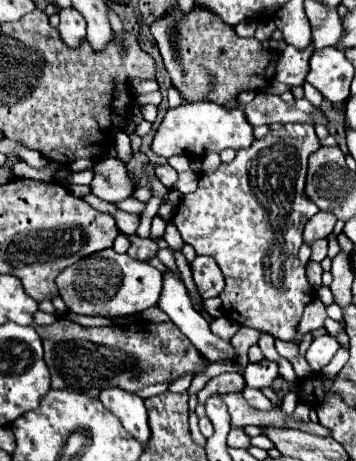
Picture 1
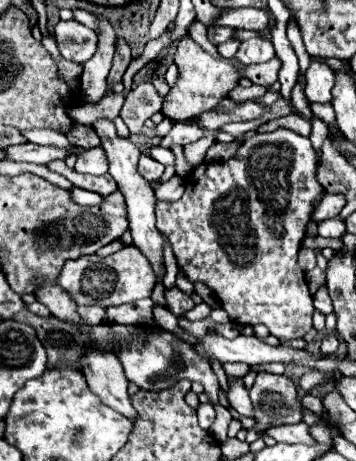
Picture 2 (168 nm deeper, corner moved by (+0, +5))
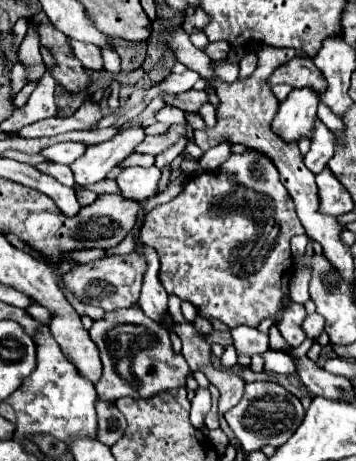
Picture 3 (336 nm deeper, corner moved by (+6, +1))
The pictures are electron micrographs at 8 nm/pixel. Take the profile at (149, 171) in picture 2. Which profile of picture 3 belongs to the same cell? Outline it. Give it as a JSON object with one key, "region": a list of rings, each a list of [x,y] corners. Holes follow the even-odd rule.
{"region":[[[130,166],[124,168],[122,174],[116,178],[122,196],[128,200],[144,200],[156,192],[160,180],[160,170],[156,166],[150,168],[140,168],[140,166]]]}

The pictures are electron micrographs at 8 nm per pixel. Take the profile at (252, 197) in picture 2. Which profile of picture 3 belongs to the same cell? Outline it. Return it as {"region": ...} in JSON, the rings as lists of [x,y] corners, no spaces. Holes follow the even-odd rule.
{"region":[[[246,150],[244,154],[232,154],[216,172],[192,176],[174,200],[150,210],[140,230],[140,240],[156,248],[160,256],[160,282],[168,294],[190,300],[200,316],[218,318],[228,328],[240,324],[258,326],[262,318],[270,318],[284,340],[296,348],[306,338],[302,330],[306,308],[290,300],[288,292],[288,282],[294,274],[290,238],[296,234],[304,234],[304,228],[274,162],[258,150]]]}

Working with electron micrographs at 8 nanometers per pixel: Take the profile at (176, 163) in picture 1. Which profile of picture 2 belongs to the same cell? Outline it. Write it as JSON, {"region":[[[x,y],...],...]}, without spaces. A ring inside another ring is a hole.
{"region":[[[156,146],[156,148],[152,148],[152,150],[150,150],[150,156],[152,156],[156,162],[164,164],[164,166],[168,166],[168,164],[174,164],[174,154],[172,154],[168,148],[162,148],[162,146]]]}

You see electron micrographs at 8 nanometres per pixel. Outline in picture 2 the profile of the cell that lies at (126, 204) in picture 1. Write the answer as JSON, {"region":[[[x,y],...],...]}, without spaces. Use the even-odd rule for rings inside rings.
{"region":[[[70,188],[70,196],[80,206],[96,206],[102,202],[102,196],[96,196],[96,192],[80,190],[80,188]]]}

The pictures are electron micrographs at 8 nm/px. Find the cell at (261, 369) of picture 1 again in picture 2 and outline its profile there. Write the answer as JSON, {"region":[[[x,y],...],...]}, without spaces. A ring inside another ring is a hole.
{"region":[[[258,372],[254,386],[250,388],[250,398],[256,426],[248,430],[248,444],[260,438],[260,434],[264,434],[270,426],[302,422],[302,404],[296,400],[298,388],[288,376]]]}

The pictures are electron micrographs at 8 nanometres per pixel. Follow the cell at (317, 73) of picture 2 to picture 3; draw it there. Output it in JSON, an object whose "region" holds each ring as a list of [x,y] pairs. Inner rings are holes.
{"region":[[[296,88],[280,102],[278,114],[272,122],[274,132],[286,142],[298,142],[304,136],[312,136],[312,126],[318,110],[318,94],[312,88]]]}

